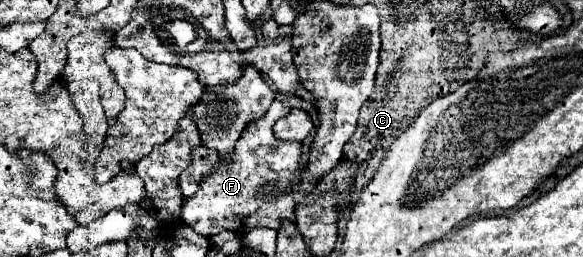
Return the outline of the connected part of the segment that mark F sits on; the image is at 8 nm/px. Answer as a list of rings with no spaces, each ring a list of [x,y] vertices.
[[[276,99],[264,117],[256,119],[242,131],[234,153],[220,159],[210,175],[198,183],[198,191],[182,205],[182,219],[186,225],[204,237],[212,237],[222,229],[244,235],[258,225],[278,229],[284,219],[296,221],[294,195],[290,189],[292,179],[300,171],[302,143],[280,141],[272,131],[274,123],[288,113],[290,105]]]

